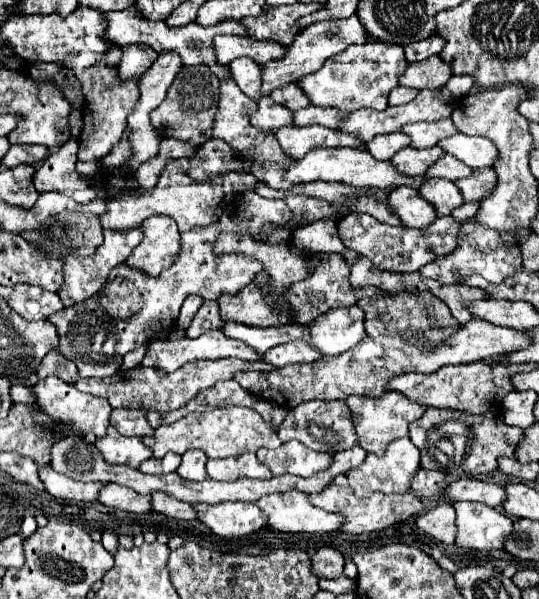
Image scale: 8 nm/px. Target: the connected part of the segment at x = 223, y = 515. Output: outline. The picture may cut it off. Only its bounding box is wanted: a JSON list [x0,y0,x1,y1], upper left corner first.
[194,502,266,538]

